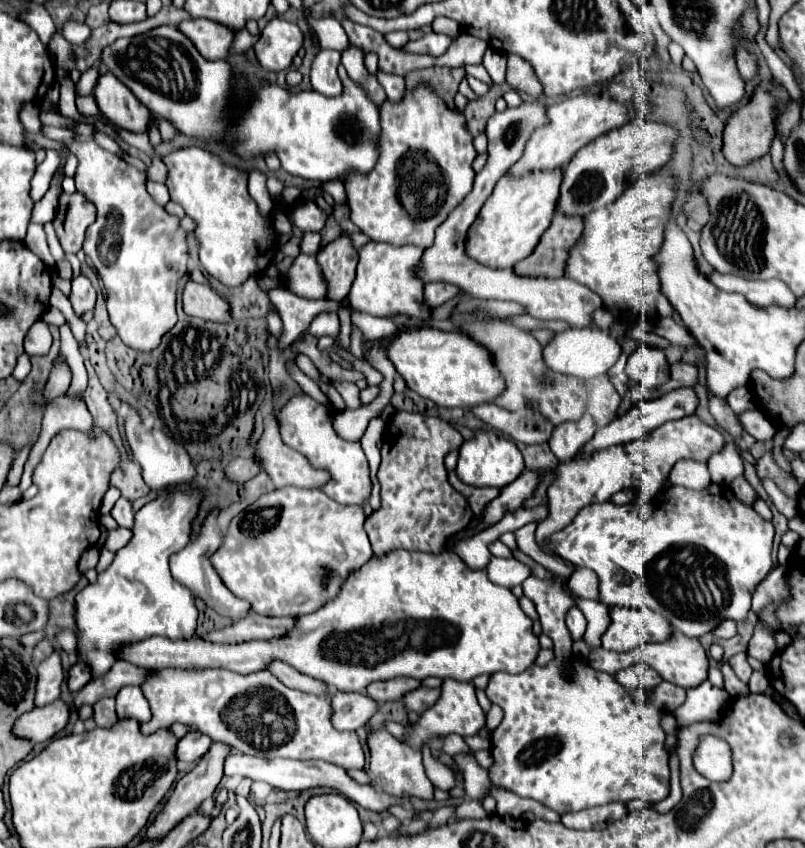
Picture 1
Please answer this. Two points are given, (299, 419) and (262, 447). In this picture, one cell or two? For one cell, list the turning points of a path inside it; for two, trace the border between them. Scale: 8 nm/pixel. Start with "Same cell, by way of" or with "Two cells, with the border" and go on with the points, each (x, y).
Two cells, with the border (273, 413), (281, 439), (285, 442), (285, 445), (304, 455), (315, 469), (325, 470), (330, 475), (330, 479), (320, 490)

